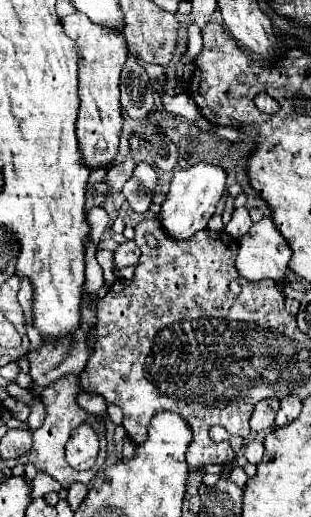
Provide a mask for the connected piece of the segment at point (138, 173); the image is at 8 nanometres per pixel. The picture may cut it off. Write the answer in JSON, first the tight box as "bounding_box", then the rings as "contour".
{"bounding_box":[123,162,159,214],"contour":[[[139,162],[131,178],[123,186],[123,196],[127,198],[129,206],[135,212],[145,214],[147,208],[153,204],[153,194],[155,194],[157,184],[159,184],[159,178],[157,178],[155,168],[147,162]]]}

